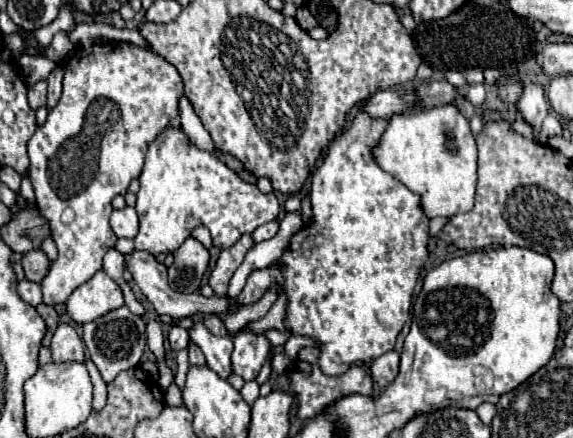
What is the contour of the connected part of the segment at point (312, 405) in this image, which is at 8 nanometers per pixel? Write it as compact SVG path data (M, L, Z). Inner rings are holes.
M303 348L303 350L299 352L299 358L311 362L311 364L313 364L313 372L311 372L311 374L301 374L301 372L295 370L295 372L291 374L291 392L295 394L295 400L297 400L297 404L299 404L297 414L299 414L301 420L309 420L309 418L317 416L325 406L329 406L331 402L335 402L335 400L341 398L341 396L347 396L347 394L373 394L373 380L371 380L371 376L369 376L367 370L353 366L353 368L349 368L345 374L331 378L331 376L325 376L325 374L319 370L319 366L317 366L317 356L319 356L319 350L317 350L317 348Z

